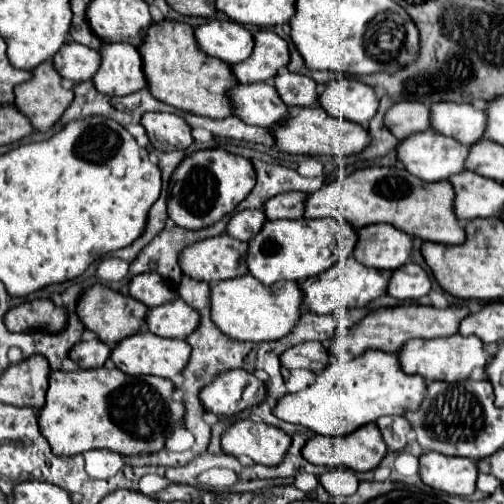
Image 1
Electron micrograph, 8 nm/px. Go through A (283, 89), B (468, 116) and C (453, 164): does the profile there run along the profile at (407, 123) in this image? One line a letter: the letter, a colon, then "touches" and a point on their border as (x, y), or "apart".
A: apart
B: touches (430, 118)
C: touches (416, 132)

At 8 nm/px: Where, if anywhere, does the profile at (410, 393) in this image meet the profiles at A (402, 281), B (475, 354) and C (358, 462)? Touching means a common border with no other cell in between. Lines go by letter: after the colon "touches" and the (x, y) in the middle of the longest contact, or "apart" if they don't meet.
A: apart
B: touches (410, 373)
C: touches (345, 434)

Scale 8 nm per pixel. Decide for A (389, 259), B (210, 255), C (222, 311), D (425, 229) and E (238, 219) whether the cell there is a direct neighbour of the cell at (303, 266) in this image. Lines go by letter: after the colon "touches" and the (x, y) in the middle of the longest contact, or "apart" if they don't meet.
A: touches (356, 243)
B: touches (245, 258)
C: touches (272, 283)
D: touches (332, 218)
E: touches (258, 231)

